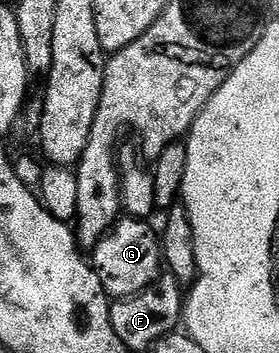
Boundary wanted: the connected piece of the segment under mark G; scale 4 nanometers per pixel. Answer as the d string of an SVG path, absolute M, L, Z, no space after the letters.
M120 216L115 226L96 243L90 254L89 261L95 266L97 279L101 279L101 287L105 287L108 297L115 301L123 301L145 291L161 275L164 259L160 234L151 224L147 219Z

